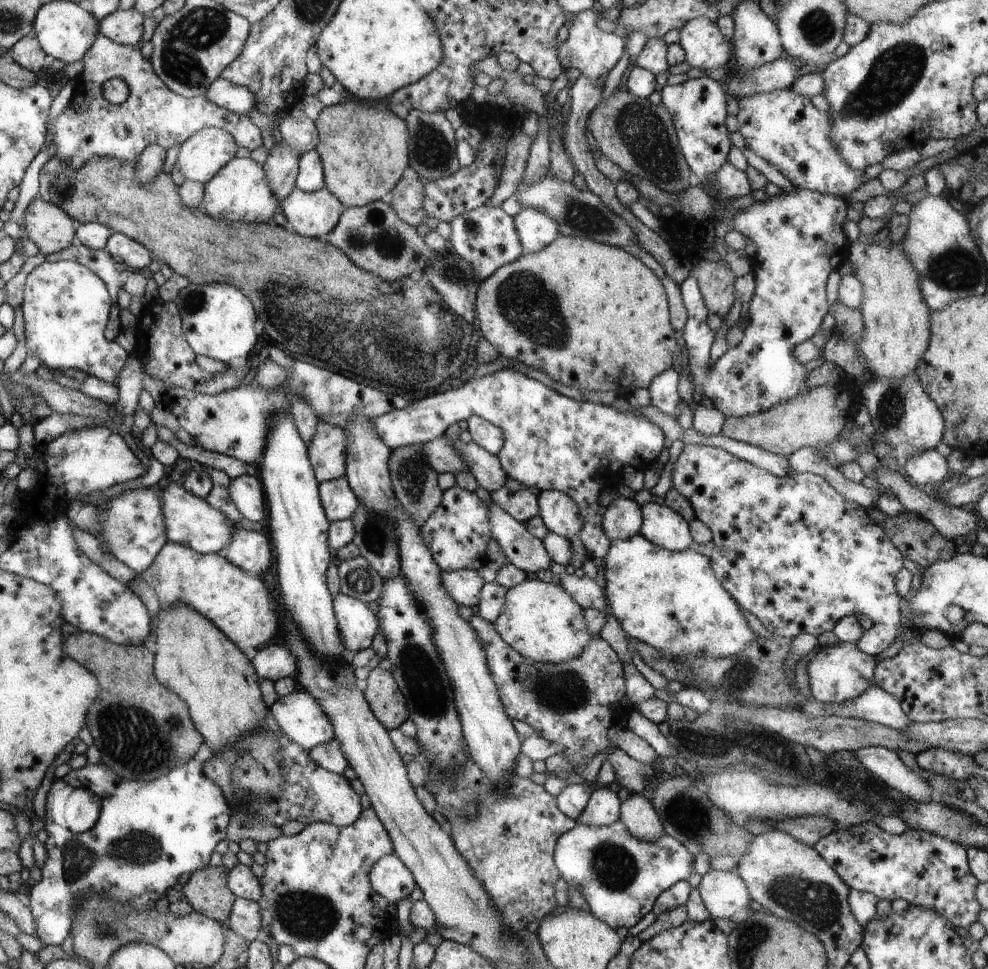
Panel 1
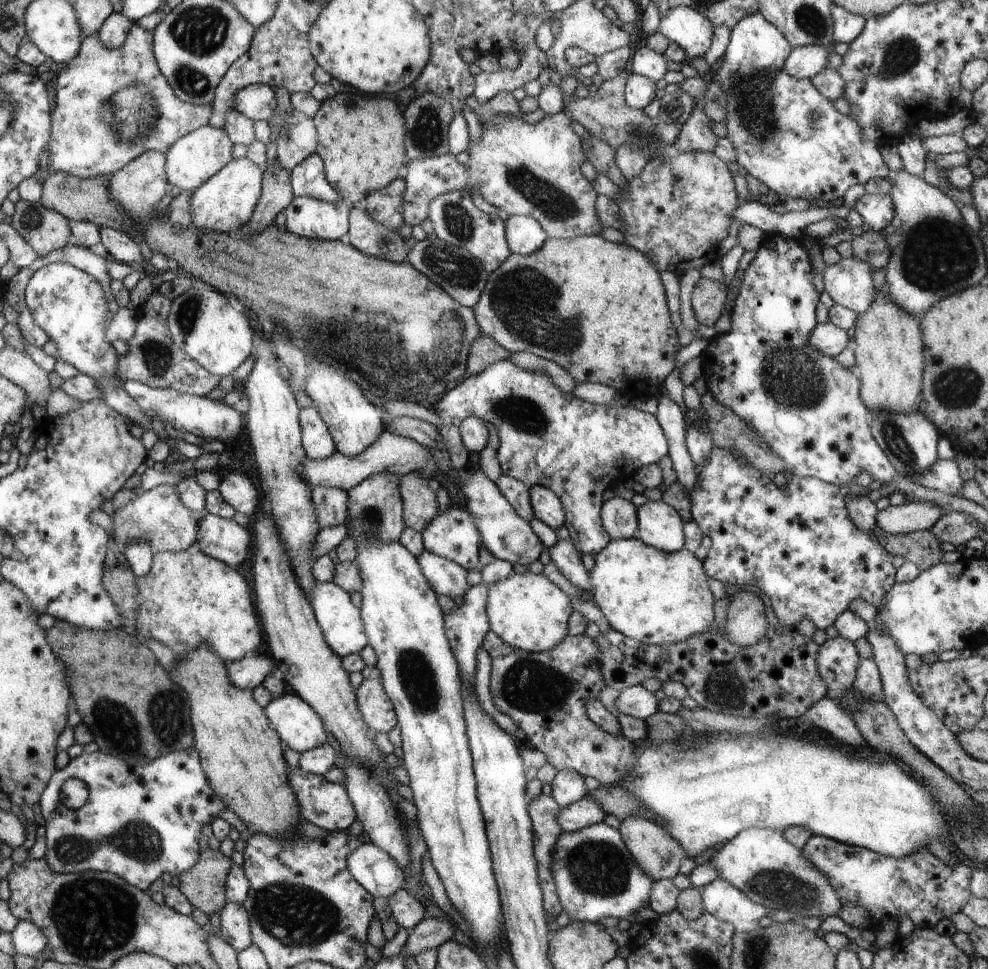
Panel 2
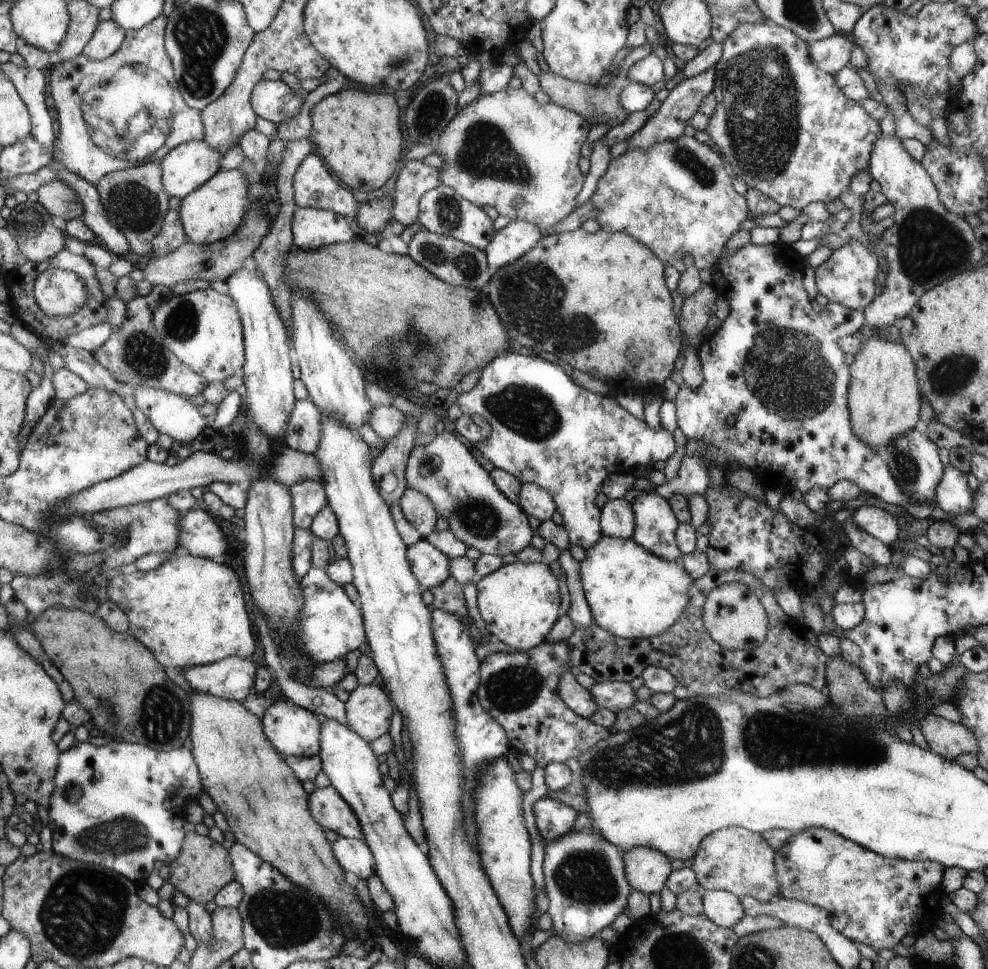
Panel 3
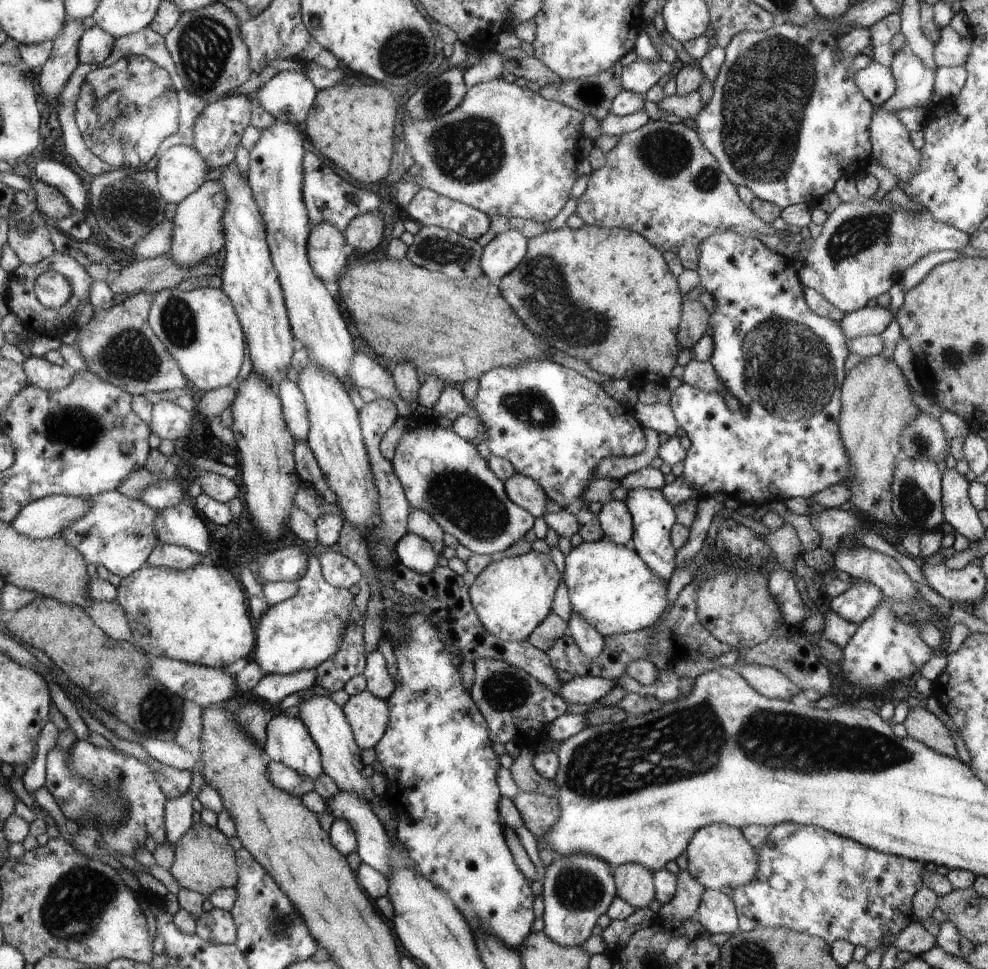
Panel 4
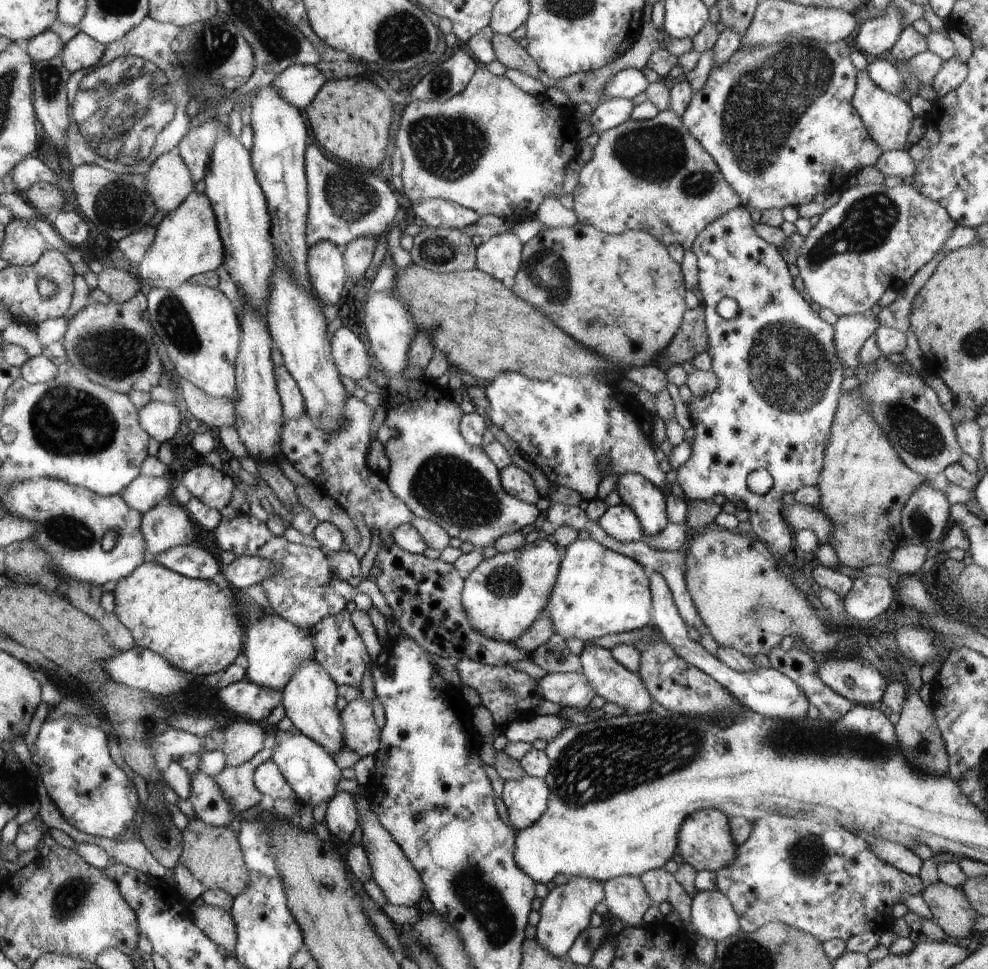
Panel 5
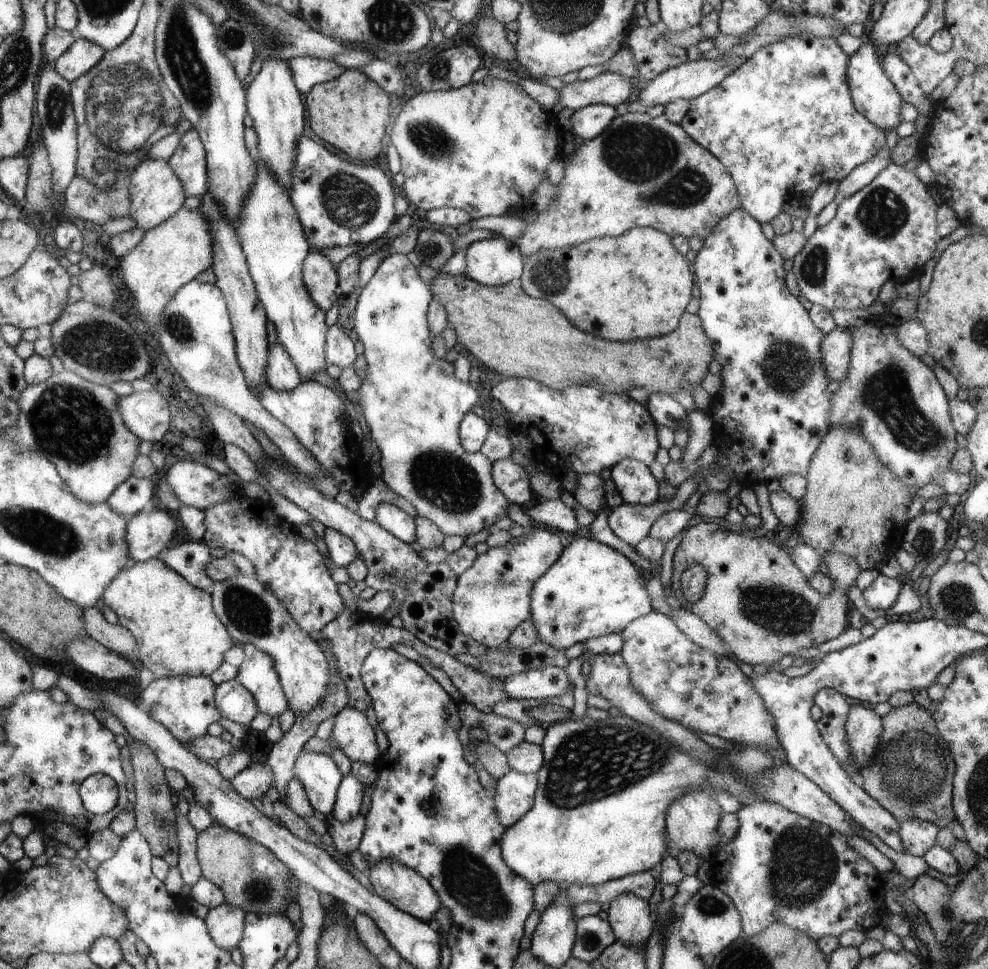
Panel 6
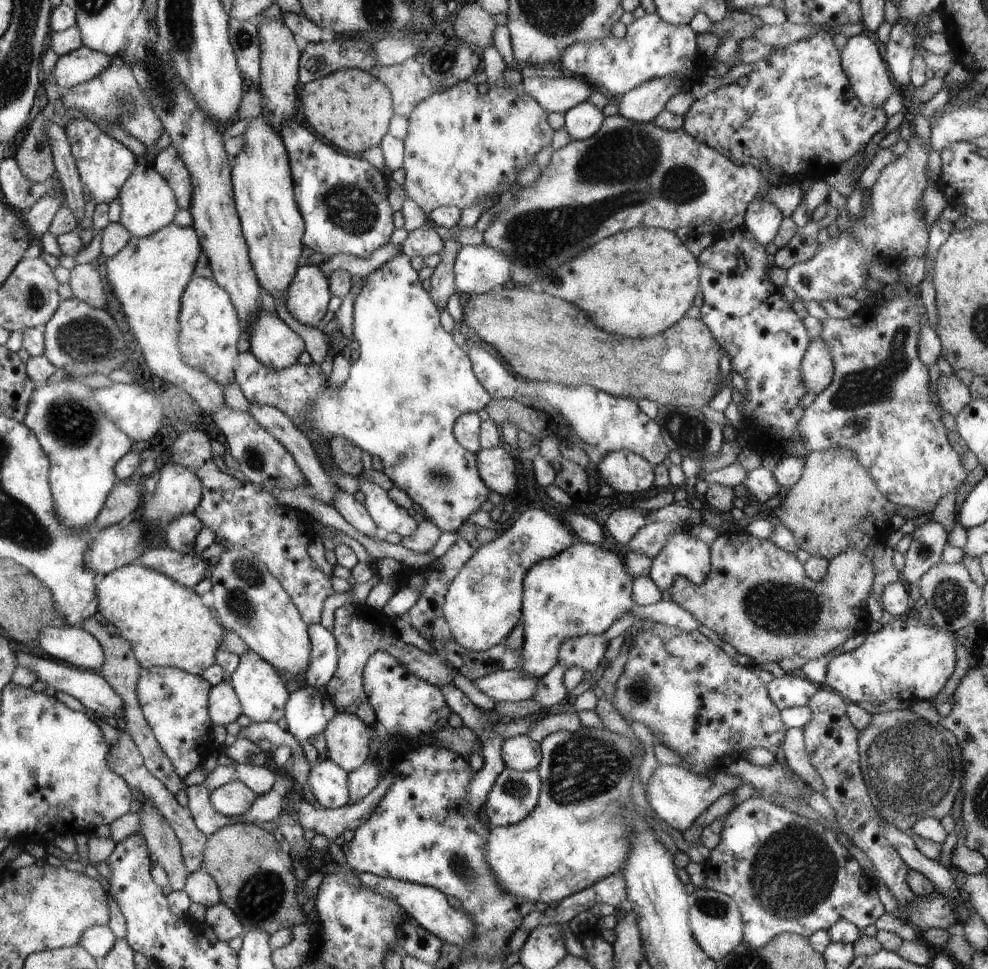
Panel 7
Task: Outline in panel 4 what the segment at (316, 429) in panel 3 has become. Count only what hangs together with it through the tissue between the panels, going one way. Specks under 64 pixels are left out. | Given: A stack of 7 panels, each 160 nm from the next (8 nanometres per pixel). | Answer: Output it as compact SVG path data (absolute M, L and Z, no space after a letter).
M286 378L279 384L279 398L282 400L287 427L294 440L306 441L310 434L310 413L302 389Z

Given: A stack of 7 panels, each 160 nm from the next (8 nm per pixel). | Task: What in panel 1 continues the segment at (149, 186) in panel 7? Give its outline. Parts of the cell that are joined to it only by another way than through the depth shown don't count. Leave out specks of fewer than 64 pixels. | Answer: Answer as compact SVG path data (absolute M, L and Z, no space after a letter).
M204 127L182 143L175 164L186 180L206 184L234 159L236 143L224 129Z

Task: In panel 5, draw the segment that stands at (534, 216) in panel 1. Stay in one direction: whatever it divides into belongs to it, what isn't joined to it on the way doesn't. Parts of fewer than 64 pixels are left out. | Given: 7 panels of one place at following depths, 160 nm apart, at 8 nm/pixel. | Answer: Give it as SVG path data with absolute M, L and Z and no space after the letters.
M512 231L494 235L477 246L475 268L511 288L523 266L523 243Z

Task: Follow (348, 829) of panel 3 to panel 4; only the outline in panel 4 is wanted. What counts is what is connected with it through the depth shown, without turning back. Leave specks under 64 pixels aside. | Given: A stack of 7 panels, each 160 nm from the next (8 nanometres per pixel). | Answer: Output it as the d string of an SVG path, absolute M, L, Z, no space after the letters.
M338 791L328 800L325 800L325 805L326 811L334 816L336 821L346 821L351 826L357 840L357 853L362 859L362 862L375 868L378 872L381 872L386 878L388 878L393 871L391 863L392 858L389 856L390 837L387 835L382 822L372 811L368 795L365 793L362 795L353 795L352 793Z

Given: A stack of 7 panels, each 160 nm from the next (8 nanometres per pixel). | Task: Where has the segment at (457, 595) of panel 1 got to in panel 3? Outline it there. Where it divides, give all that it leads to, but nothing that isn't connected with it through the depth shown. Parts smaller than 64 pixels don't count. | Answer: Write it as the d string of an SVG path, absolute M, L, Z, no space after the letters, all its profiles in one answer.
M424 539L408 547L407 558L424 590L433 590L450 577L450 559Z

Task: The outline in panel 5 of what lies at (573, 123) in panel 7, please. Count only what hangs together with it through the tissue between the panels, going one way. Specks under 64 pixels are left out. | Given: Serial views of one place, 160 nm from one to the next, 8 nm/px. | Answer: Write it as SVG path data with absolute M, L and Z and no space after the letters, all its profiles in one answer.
M627 98L602 100L590 115L588 122L595 132L602 134L605 130L628 121L634 107L634 102Z

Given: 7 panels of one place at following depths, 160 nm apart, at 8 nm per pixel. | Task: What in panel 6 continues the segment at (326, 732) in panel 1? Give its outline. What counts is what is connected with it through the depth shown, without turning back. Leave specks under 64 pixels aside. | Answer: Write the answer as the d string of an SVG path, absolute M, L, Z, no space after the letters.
M302 749L298 753L293 773L293 778L303 784L312 808L330 816L338 802L338 790L344 778L332 757L324 751Z

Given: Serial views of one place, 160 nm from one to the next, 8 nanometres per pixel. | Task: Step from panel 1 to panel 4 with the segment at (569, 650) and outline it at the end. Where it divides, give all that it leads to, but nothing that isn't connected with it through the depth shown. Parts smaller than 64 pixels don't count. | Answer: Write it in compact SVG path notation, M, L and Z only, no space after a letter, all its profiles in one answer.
M534 550L517 557L492 561L469 586L469 597L480 622L488 632L503 641L527 640L532 631L552 612L554 592L560 586L560 574L550 555Z

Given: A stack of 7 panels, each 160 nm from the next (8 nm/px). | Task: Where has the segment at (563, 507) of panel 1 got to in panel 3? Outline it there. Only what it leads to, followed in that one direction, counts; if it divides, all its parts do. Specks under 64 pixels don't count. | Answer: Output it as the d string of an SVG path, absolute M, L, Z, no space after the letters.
M533 483L521 484L518 492L518 506L527 516L533 516L541 523L551 520L552 515L558 509L554 495Z

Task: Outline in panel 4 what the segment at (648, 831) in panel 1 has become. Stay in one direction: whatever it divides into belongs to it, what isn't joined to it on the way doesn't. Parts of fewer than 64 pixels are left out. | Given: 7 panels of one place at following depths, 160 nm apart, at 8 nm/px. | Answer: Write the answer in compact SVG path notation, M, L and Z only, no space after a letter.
M628 863L614 867L613 872L618 885L618 897L629 905L643 909L655 899L655 882L649 868L638 863Z

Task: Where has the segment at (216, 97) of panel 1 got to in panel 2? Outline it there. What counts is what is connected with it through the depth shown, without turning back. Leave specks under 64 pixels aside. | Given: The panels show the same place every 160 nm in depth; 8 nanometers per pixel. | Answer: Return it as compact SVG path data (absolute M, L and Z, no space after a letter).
M256 82L235 94L234 109L253 121L267 120L277 105L275 88Z

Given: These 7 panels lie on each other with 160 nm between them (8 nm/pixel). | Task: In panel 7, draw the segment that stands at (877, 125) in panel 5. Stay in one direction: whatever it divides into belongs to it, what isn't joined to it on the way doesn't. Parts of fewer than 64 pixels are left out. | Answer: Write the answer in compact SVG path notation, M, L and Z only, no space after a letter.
M866 33L850 37L847 44L840 49L841 65L848 77L850 86L858 100L871 109L880 109L894 90L894 84L888 76L887 64L880 56L878 45Z

